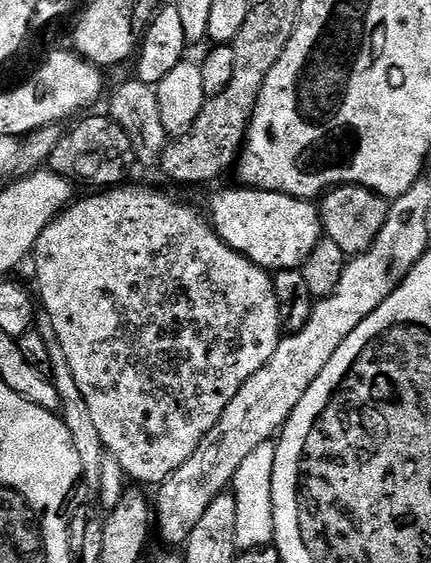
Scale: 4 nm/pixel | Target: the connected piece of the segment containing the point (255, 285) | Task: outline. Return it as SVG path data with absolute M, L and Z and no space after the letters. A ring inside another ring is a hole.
M121 185L99 193L85 194L88 195L85 199L77 198L69 203L56 219L42 229L34 252L35 290L43 314L48 315L54 325L58 345L62 345L62 353L66 353L66 365L70 365L74 382L90 408L90 418L98 429L98 437L102 437L105 452L112 455L118 465L122 465L129 480L140 485L159 485L170 477L170 473L174 473L174 469L178 469L178 465L189 459L190 453L194 453L198 445L202 445L202 437L206 437L206 433L218 425L218 417L222 417L226 405L234 401L234 393L238 393L238 389L242 389L242 385L246 385L246 381L250 381L250 377L254 377L254 373L258 373L258 369L262 369L262 365L274 357L274 349L278 349L282 332L278 321L278 297L269 272L224 244L216 236L211 222L201 212L200 216L194 208L179 203L174 196L164 191L155 191L152 187L128 186Z

